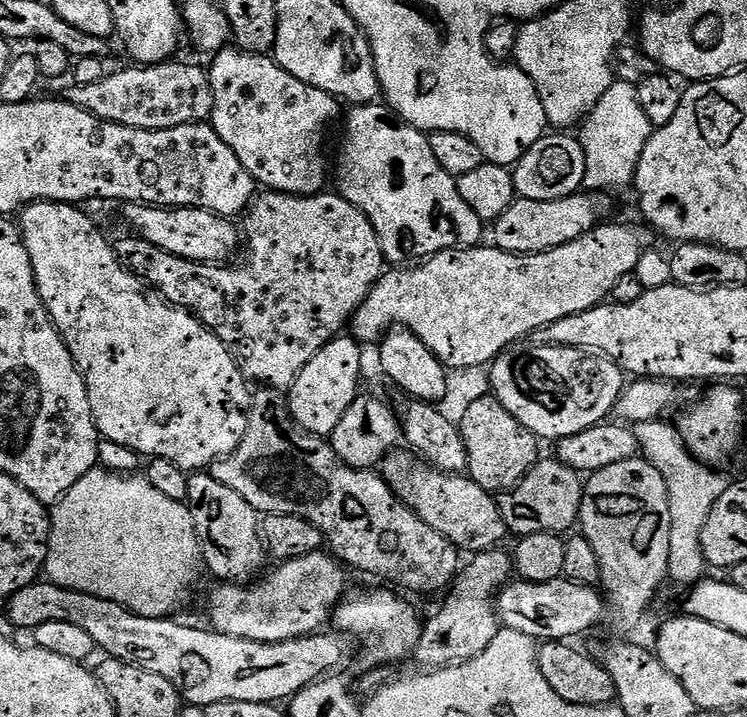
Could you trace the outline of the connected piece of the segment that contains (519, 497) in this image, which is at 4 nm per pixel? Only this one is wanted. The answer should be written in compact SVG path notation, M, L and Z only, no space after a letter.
M541 458L509 492L499 493L498 503L504 525L516 538L543 532L571 533L577 527L580 518L584 486L585 481L581 473L567 468L555 458Z

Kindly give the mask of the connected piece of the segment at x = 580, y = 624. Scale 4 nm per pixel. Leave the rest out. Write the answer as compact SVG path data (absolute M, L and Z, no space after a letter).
M517 579L501 591L496 601L496 614L503 627L518 630L537 642L568 642L571 636L588 632L606 613L606 600L590 584L575 584L572 580L530 582Z

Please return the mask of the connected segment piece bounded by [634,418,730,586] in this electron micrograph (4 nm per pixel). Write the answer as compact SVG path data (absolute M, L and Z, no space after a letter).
M661 418L635 425L636 447L643 459L662 474L666 482L666 490L670 498L670 562L668 574L671 583L691 586L697 580L705 579L706 565L702 554L702 526L706 526L706 518L710 518L710 510L714 510L714 502L722 498L728 489L729 477L726 478L717 469L708 467L702 461L694 459L690 450L682 442L675 423Z

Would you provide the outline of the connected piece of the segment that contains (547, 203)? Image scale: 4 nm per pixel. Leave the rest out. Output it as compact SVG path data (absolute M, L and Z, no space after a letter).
M581 190L573 196L553 200L516 199L504 213L494 221L496 228L495 247L515 252L517 256L549 252L551 248L566 246L574 238L582 238L592 228L599 228L609 219L609 198L603 191Z

